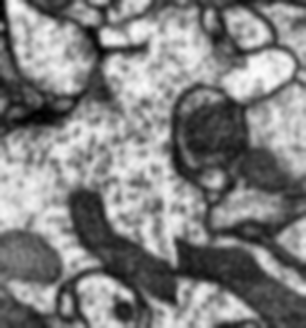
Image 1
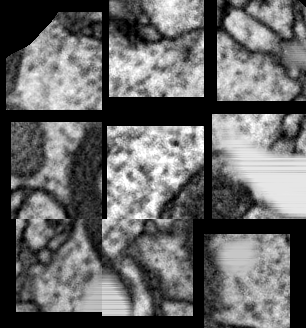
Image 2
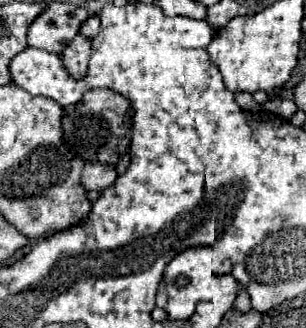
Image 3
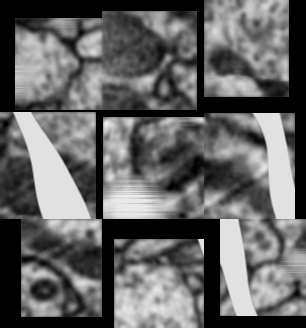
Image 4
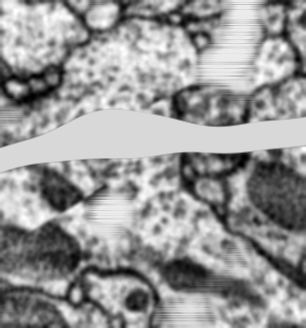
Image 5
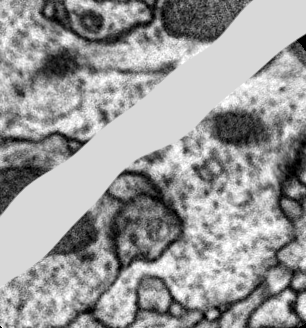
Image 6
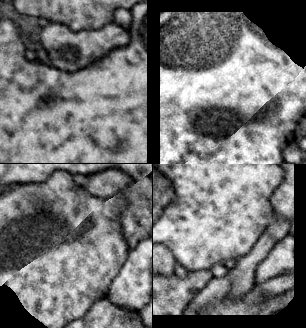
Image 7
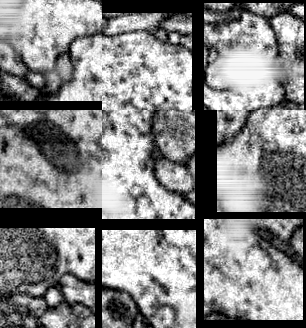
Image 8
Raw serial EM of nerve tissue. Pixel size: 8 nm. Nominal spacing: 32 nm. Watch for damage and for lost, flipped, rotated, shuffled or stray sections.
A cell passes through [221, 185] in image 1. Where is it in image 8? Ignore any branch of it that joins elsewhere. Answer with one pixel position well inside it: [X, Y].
[174, 177]

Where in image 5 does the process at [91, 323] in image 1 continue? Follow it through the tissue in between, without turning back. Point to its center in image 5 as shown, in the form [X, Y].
[122, 295]

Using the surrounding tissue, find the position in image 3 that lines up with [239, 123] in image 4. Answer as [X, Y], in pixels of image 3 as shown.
[61, 217]

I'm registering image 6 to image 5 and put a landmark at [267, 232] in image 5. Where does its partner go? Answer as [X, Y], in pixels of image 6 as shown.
[23, 155]

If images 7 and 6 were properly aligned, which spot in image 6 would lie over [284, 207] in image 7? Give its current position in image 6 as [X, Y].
[288, 263]

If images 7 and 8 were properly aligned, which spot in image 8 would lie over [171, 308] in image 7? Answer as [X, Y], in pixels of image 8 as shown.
[244, 30]

